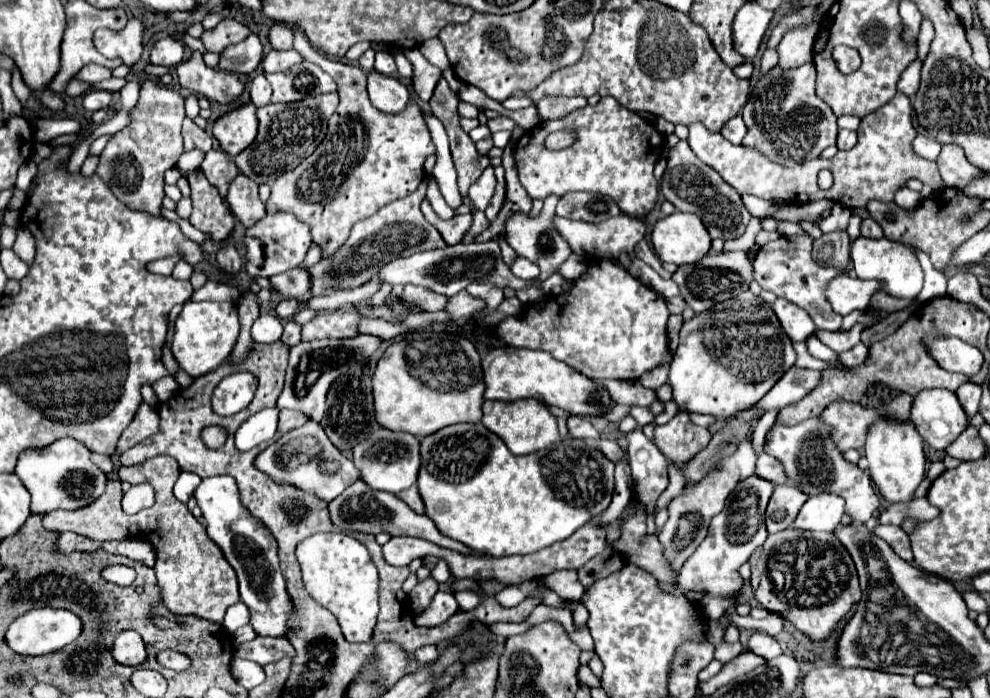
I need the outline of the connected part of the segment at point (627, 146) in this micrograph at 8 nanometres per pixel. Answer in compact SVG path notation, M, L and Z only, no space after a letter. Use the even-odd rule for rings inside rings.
M606 96L596 105L587 105L562 119L550 121L550 133L565 128L573 129L576 138L563 150L545 150L543 138L521 138L515 144L519 182L531 198L545 200L551 194L563 196L567 192L587 190L611 196L621 212L633 218L653 210L659 196L659 181L653 178L653 166L661 154L663 136L651 122Z

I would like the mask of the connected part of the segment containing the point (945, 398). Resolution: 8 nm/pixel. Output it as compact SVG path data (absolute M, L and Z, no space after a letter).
M943 388L923 390L913 398L911 422L935 450L945 450L969 424L957 396Z

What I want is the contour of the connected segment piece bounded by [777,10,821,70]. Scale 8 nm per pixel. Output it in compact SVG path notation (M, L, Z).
M817 10L817 22L791 30L783 36L781 44L777 46L779 52L779 66L783 70L795 70L803 66L805 62L813 60L813 42L819 32L819 16L821 12Z

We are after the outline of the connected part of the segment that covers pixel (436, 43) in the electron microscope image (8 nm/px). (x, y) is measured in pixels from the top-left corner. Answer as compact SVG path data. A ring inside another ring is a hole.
M433 38L433 40L429 40L429 42L423 42L423 44L419 46L419 50L425 54L425 58L427 58L433 66L437 66L437 68L441 68L441 70L447 70L447 68L449 68L449 60L447 60L447 56L445 56L445 48L443 48L443 44L441 44L439 38Z

